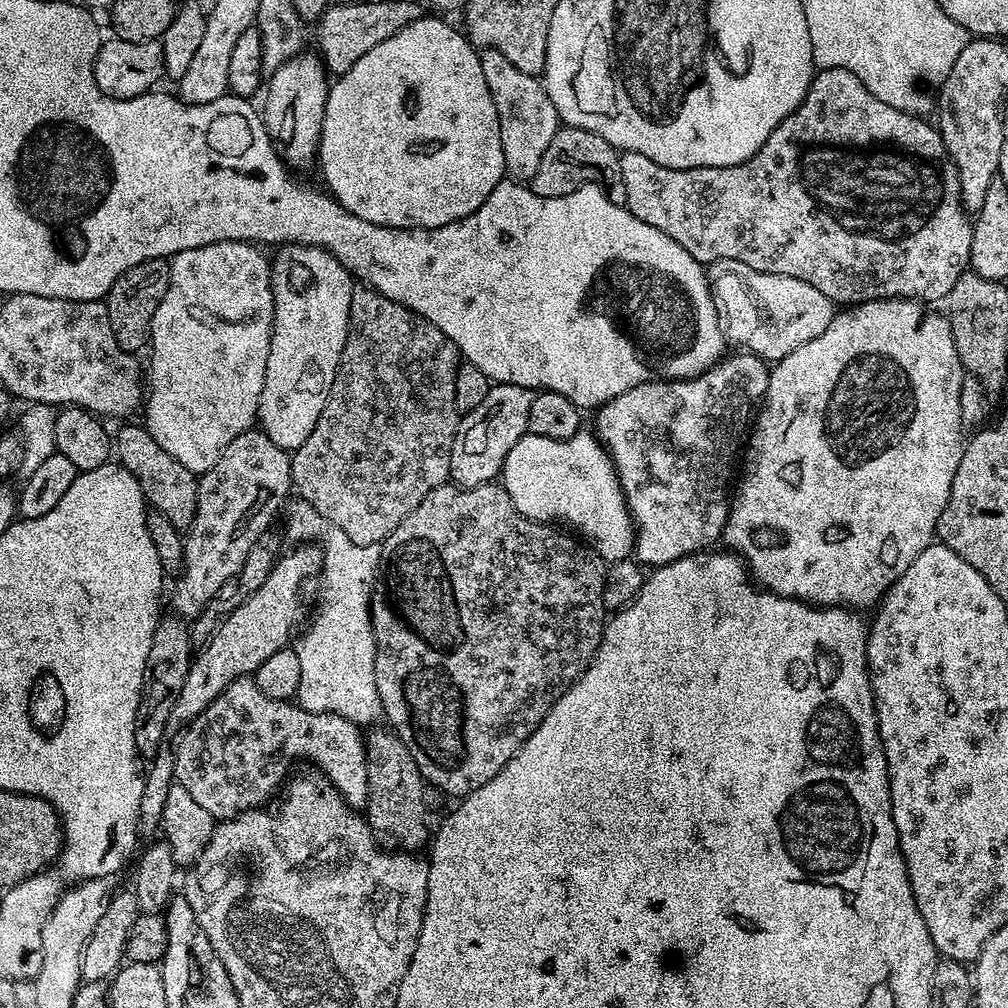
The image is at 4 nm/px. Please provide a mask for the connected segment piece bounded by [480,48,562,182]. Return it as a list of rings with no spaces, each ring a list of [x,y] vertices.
[[[493,48],[480,52],[482,74],[486,74],[486,86],[490,86],[490,94],[494,98],[494,106],[498,110],[498,126],[502,134],[502,154],[504,155],[504,170],[511,179],[517,182],[530,182],[542,163],[542,154],[546,154],[546,146],[550,146],[554,134],[562,127],[560,115],[554,110],[554,102],[546,94],[543,83],[530,74],[522,74],[514,62]]]

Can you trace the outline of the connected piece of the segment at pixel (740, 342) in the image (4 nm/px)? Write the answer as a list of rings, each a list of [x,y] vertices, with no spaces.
[[[733,260],[709,264],[706,271],[727,343],[737,344],[740,347],[737,349],[759,356],[765,362],[786,358],[786,354],[798,350],[798,346],[806,346],[810,338],[818,338],[838,311],[837,305],[826,298],[822,290],[814,290],[814,286],[802,282],[802,278],[766,274]]]

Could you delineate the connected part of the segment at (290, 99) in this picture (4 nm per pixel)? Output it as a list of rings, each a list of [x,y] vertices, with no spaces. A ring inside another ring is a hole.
[[[307,52],[271,69],[267,77],[264,108],[262,104],[264,125],[280,159],[293,170],[308,168],[311,164],[313,167],[317,159],[329,87],[330,76],[319,55],[310,56]]]

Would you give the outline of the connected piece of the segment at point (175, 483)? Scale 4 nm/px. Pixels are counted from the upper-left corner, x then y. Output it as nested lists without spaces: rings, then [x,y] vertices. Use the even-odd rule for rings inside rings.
[[[124,422],[114,432],[114,452],[118,457],[118,463],[134,478],[138,478],[138,486],[142,486],[142,494],[145,501],[155,511],[161,512],[175,528],[187,530],[194,522],[194,510],[198,506],[198,476],[197,473],[186,470],[178,458],[166,454],[158,442],[154,442],[147,427],[140,428],[136,422]],[[120,455],[120,456],[119,456]]]

